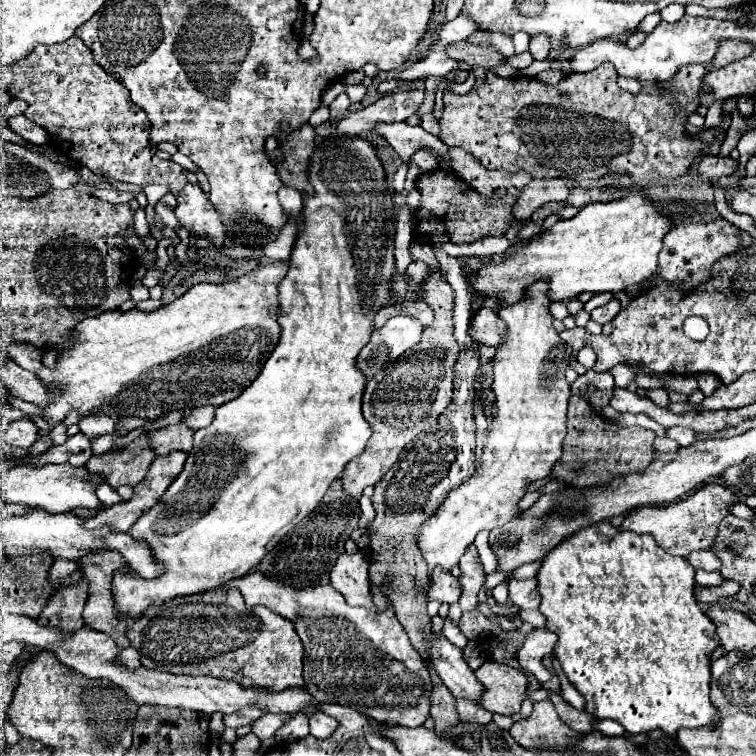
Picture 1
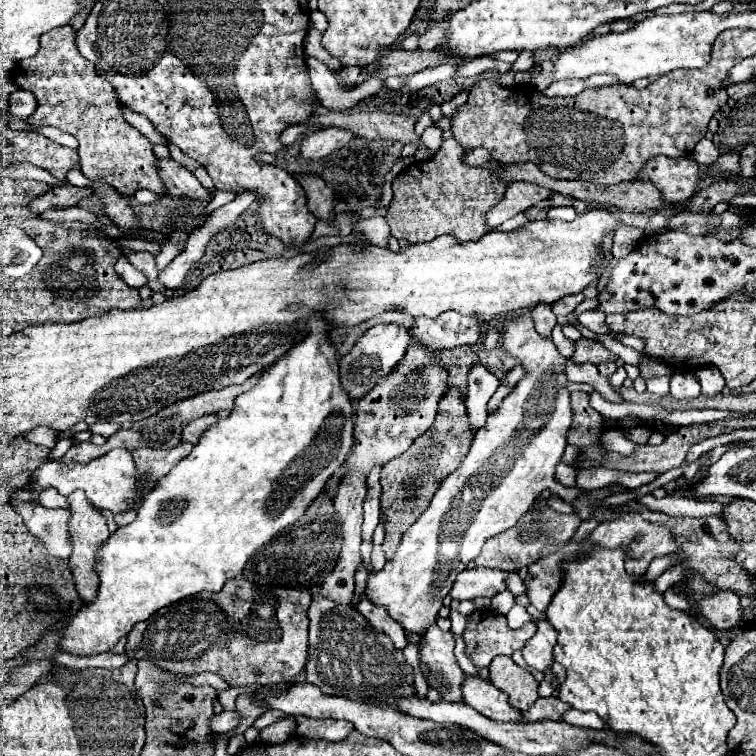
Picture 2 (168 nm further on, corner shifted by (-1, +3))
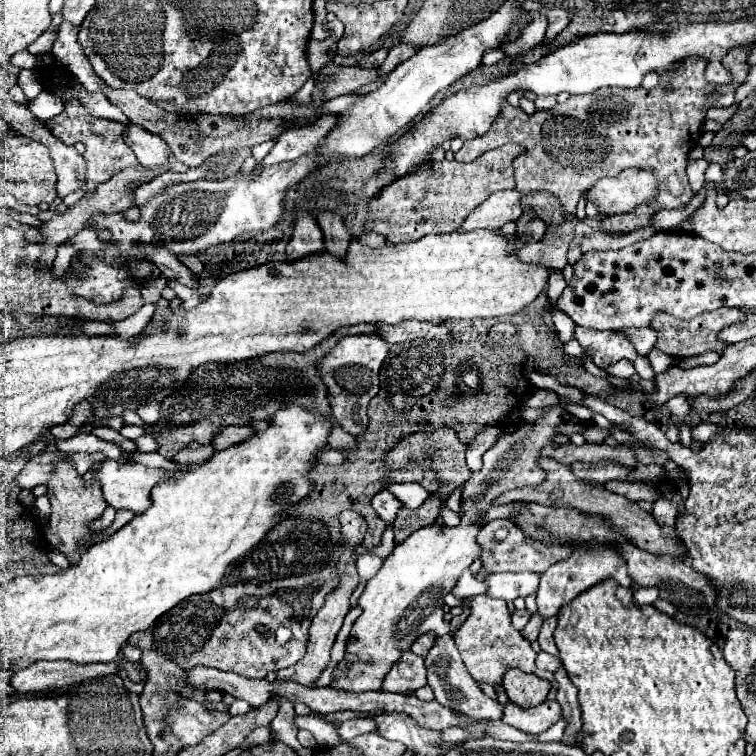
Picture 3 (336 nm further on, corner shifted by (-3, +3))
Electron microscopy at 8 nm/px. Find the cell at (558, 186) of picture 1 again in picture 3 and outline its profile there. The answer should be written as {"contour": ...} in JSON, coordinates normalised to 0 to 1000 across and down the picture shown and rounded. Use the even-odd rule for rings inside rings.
{"contour":[[[664,251],[651,257],[643,267],[638,267],[611,296],[608,304],[622,307],[632,302],[659,304],[664,296],[675,291],[685,291],[690,286],[690,257],[685,251]]]}

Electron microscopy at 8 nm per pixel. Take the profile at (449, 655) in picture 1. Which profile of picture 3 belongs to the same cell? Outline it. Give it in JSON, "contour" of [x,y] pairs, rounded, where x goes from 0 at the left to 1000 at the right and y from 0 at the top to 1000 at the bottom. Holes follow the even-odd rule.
{"contour":[[[722,926],[722,929],[712,931],[709,937],[688,937],[680,929],[672,929],[672,931],[667,931],[661,952],[690,968],[714,971],[714,968],[725,966],[741,947],[743,947],[743,942],[741,942],[741,934],[735,926],[733,929]]]}

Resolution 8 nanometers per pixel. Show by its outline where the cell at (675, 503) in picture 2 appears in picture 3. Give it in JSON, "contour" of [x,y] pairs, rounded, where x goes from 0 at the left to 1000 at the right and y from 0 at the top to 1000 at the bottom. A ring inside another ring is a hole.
{"contour":[[[743,532],[717,537],[717,542],[720,542],[720,548],[714,553],[693,556],[680,571],[664,574],[656,582],[656,587],[638,603],[638,619],[632,624],[624,624],[622,635],[608,643],[611,646],[611,659],[608,659],[611,680],[608,680],[606,696],[593,696],[585,688],[577,688],[569,696],[548,701],[508,741],[500,759],[484,770],[484,778],[481,778],[479,788],[474,791],[474,799],[479,802],[479,812],[471,817],[471,823],[466,828],[466,841],[471,841],[471,849],[460,852],[460,860],[471,868],[471,873],[458,892],[447,892],[447,886],[442,886],[442,902],[439,902],[442,910],[452,910],[452,913],[463,913],[463,915],[505,913],[505,899],[513,892],[513,886],[519,884],[519,878],[526,873],[526,865],[532,860],[540,860],[545,854],[548,844],[553,844],[553,839],[561,839],[561,836],[574,836],[577,841],[595,839],[595,825],[587,823],[587,788],[603,775],[608,759],[638,733],[638,725],[635,725],[630,712],[632,712],[632,704],[638,701],[638,696],[643,696],[640,677],[646,672],[651,672],[653,661],[661,653],[667,653],[669,648],[693,646],[693,643],[712,643],[722,632],[722,622],[717,622],[717,616],[712,614],[714,595],[722,590],[733,590],[733,593],[738,590],[730,582],[733,582],[733,577],[738,577],[735,566],[741,561],[746,561],[746,545],[749,542],[746,542]]]}

